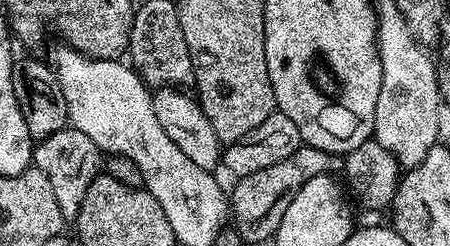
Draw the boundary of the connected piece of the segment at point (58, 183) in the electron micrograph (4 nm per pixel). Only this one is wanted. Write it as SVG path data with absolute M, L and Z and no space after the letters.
M67 125L60 133L52 133L52 137L37 140L32 156L33 166L41 169L52 184L52 193L56 193L56 205L60 205L63 220L77 220L80 205L84 201L84 193L88 193L88 185L103 170L104 153L84 133Z

